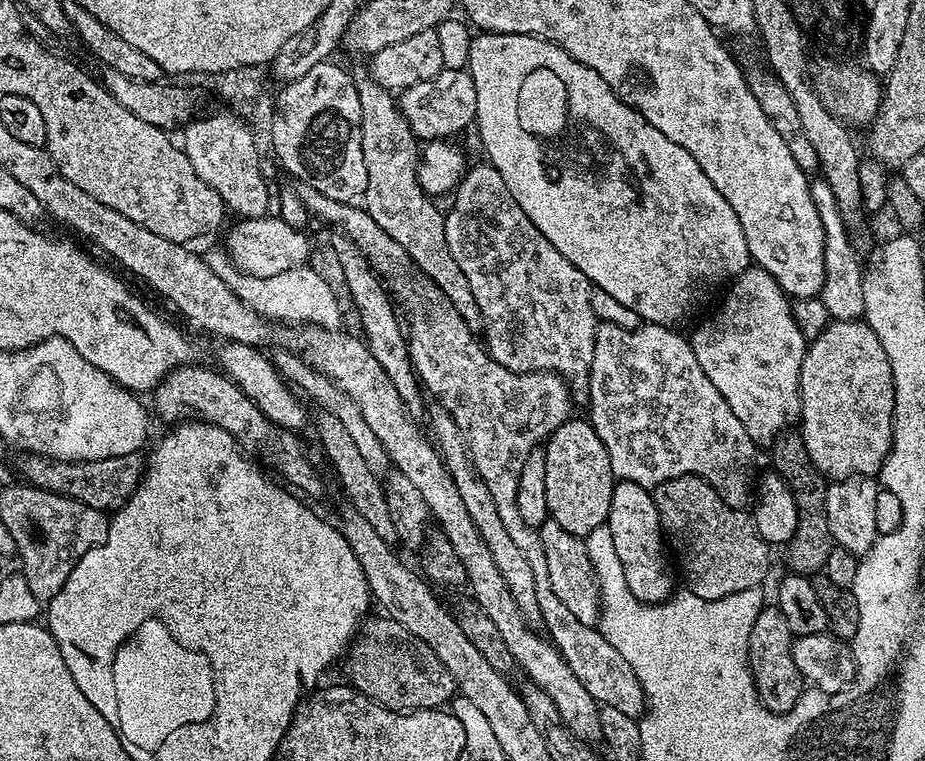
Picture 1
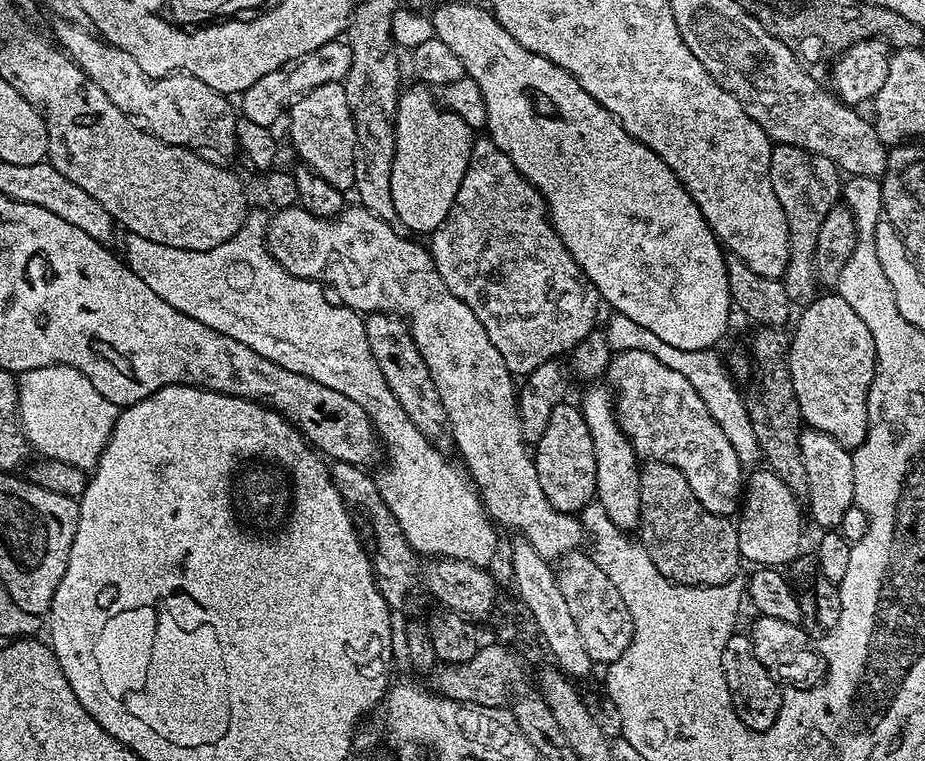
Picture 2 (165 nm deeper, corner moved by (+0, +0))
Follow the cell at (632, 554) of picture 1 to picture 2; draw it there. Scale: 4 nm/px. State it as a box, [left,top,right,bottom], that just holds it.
[578,382,640,530]

